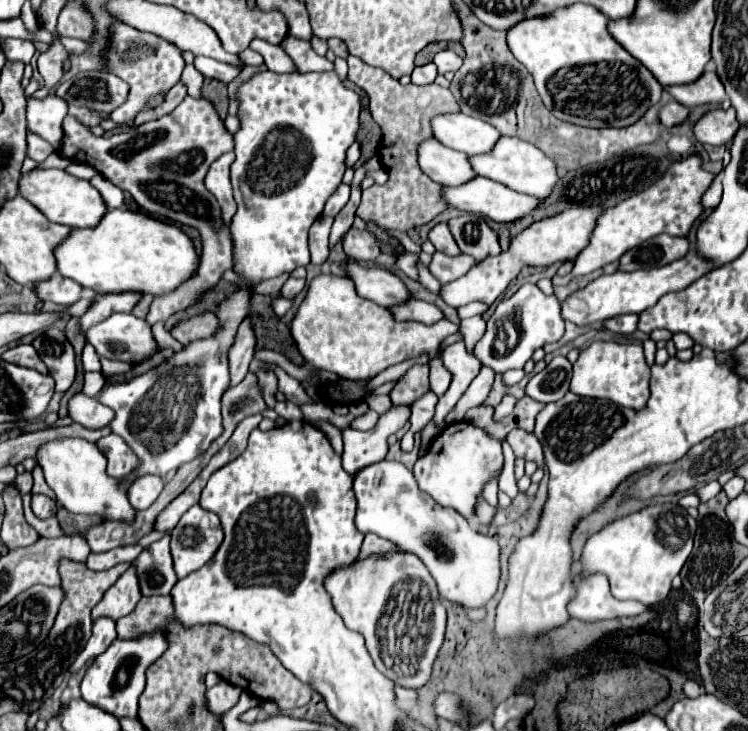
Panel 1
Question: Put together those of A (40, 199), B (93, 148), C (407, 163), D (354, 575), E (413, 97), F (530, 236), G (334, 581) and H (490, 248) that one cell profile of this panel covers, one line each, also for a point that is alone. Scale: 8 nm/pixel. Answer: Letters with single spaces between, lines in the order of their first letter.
A
B
C E
D G
F
H

